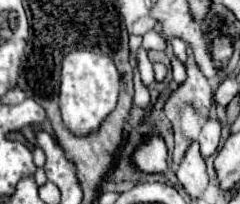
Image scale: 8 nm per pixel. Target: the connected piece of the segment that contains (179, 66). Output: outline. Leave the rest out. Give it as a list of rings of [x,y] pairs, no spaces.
[[[172,56],[172,58],[170,58],[170,68],[172,68],[174,82],[176,82],[176,84],[184,82],[184,78],[186,78],[186,70],[184,70],[184,64],[182,64],[176,56]]]

